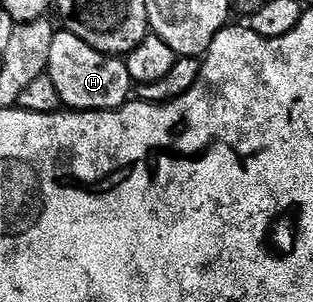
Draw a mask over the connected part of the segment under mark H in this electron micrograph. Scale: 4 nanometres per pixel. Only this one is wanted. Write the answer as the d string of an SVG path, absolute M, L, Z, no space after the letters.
M63 28L57 29L54 41L50 44L47 73L58 88L61 103L72 112L118 110L134 94L134 83L123 57L98 52L90 48L86 40Z

